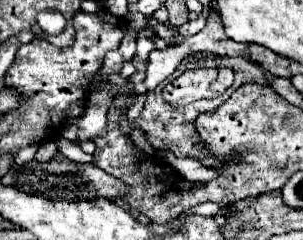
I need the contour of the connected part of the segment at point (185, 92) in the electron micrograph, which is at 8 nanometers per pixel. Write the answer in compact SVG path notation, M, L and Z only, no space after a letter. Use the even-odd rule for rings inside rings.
M227 68L187 70L163 88L163 100L179 108L201 98L221 96L231 84L233 84L233 70Z

